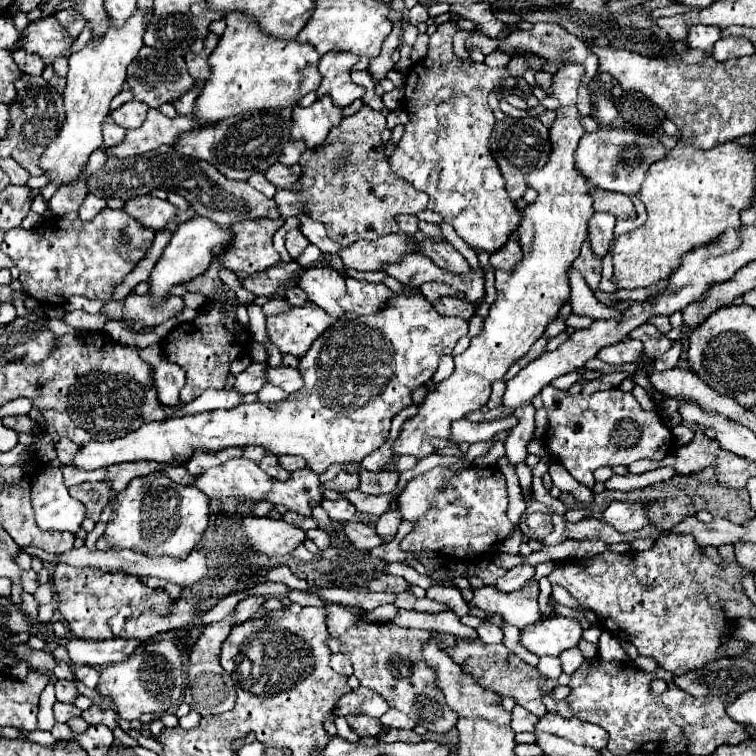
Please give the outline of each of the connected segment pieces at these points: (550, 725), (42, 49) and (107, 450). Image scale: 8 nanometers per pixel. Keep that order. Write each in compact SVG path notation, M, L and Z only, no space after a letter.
M546 714L536 724L536 732L548 732L554 736L562 736L580 746L592 746L602 750L608 742L608 734L600 730L600 726L592 726L590 722L582 722L578 718L562 718L558 714Z
M46 16L30 22L16 44L22 50L28 50L28 54L38 54L44 60L44 64L50 66L58 56L66 56L74 40L56 22L54 16Z
M408 288L408 292L400 292L400 294L392 294L386 302L384 308L378 308L374 314L370 316L356 316L354 320L338 320L334 322L324 334L320 334L320 338L316 338L316 342L312 342L308 354L304 354L300 358L300 366L298 366L298 372L304 380L304 386L296 392L296 394L290 394L286 400L282 402L276 402L276 404L262 404L262 402L254 402L254 404L242 404L242 406L236 406L236 408L230 408L230 410L212 410L212 412L200 412L200 414L192 414L192 416L180 416L180 418L168 418L164 422L148 422L148 424L142 424L138 430L122 436L122 438L116 438L116 440L110 440L110 442L90 442L86 446L80 448L80 452L76 454L76 462L74 466L76 468L82 468L82 470L96 470L96 468L106 468L110 464L120 464L120 462L136 462L136 460L154 460L154 462L174 462L174 464L186 464L192 454L196 450L202 450L202 452L218 452L218 450L224 450L224 448L232 448L232 446L262 446L266 450L270 450L272 454L280 456L280 454L292 454L292 456L302 456L306 462L308 462L308 468L312 468L316 474L322 474L328 470L328 466L332 464L350 464L350 462L362 462L364 456L368 456L370 452L374 452L378 446L382 446L388 438L388 432L390 432L390 422L392 418L408 408L412 404L412 390L416 386L422 386L426 384L432 374L436 372L436 366L438 366L438 360L440 356L444 354L452 354L456 342L468 334L468 320L464 318L446 318L446 316L440 316L434 306L426 300L426 296L420 292L420 288Z

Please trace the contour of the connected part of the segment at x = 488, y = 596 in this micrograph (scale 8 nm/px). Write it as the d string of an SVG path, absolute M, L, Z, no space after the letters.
M528 582L516 592L502 592L496 590L496 586L482 586L474 590L472 606L478 606L486 612L502 614L508 624L524 628L540 618L538 582Z

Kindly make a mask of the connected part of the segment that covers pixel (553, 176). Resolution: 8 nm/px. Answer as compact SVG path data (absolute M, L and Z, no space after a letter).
M566 64L554 74L552 96L558 98L560 108L556 110L556 120L550 128L552 154L544 168L528 174L528 186L538 192L538 198L520 212L522 220L516 230L524 258L512 266L512 270L496 270L498 298L490 306L490 316L484 320L482 334L470 340L466 352L454 356L454 372L446 380L434 384L434 392L430 390L424 402L418 404L418 414L404 422L400 438L392 444L394 456L410 454L418 460L426 458L438 450L432 444L432 438L452 444L450 424L488 402L492 382L500 380L508 368L530 350L544 334L548 322L558 316L560 308L570 298L568 270L588 236L588 220L594 214L592 198L588 194L592 186L588 186L588 180L574 168L574 152L578 140L584 136L580 124L582 116L576 110L582 74L584 68L580 64Z

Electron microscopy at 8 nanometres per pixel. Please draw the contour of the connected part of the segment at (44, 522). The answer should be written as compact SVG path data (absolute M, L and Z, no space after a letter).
M46 466L46 470L34 478L32 506L36 512L36 524L44 530L66 530L66 532L76 534L76 530L82 526L86 518L86 506L68 494L60 466Z

